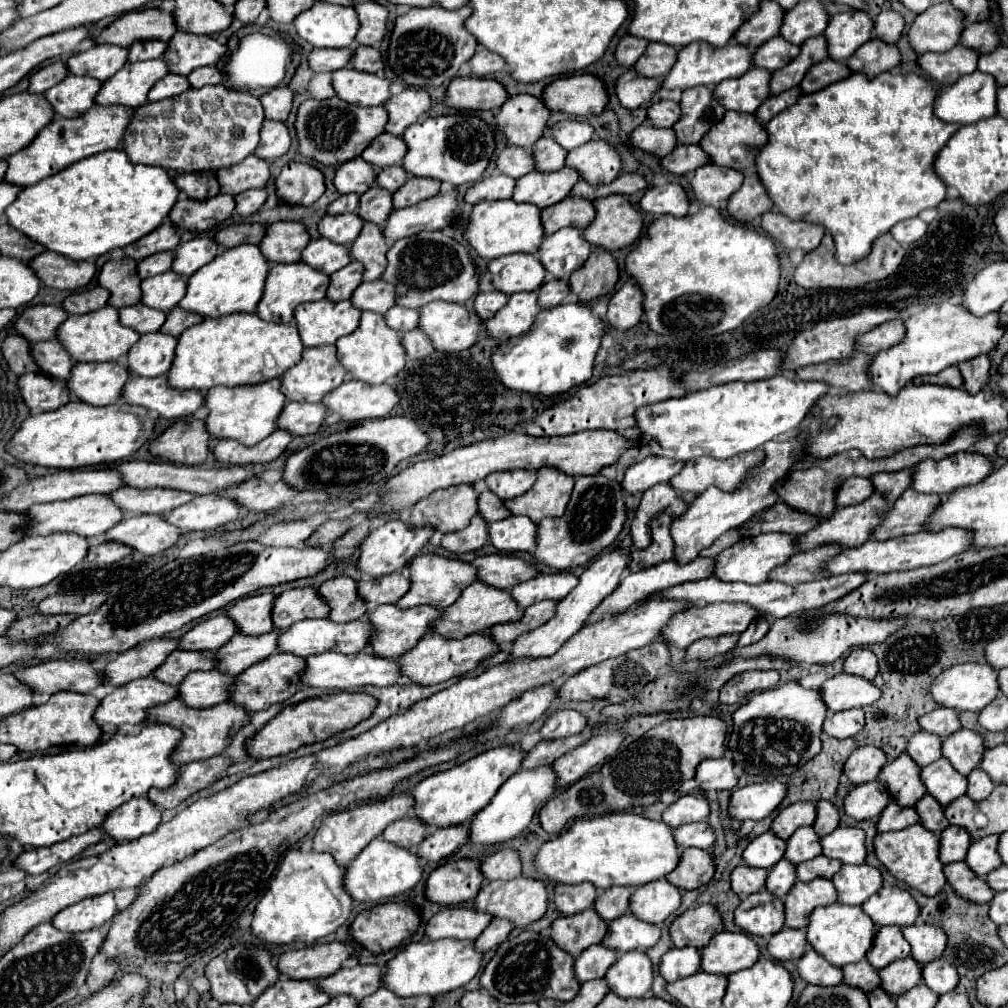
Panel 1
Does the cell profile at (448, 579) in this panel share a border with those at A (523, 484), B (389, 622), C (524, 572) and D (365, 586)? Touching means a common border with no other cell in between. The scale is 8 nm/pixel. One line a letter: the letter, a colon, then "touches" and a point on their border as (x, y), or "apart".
A: apart
B: touches (419, 605)
C: touches (476, 570)
D: touches (406, 592)

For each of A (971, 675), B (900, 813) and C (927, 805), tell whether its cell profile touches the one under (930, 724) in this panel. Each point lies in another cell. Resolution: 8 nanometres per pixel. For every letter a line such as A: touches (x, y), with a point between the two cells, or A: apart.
A: touches (950, 707)
B: apart
C: apart

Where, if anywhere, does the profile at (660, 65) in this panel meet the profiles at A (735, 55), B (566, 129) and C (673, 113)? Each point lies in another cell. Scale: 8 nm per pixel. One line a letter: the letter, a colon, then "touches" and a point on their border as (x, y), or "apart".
A: touches (674, 63)
B: apart
C: apart

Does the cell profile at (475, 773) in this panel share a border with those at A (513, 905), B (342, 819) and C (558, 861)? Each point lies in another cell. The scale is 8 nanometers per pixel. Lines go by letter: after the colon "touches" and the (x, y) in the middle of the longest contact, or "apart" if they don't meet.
A: apart
B: touches (414, 801)
C: apart

